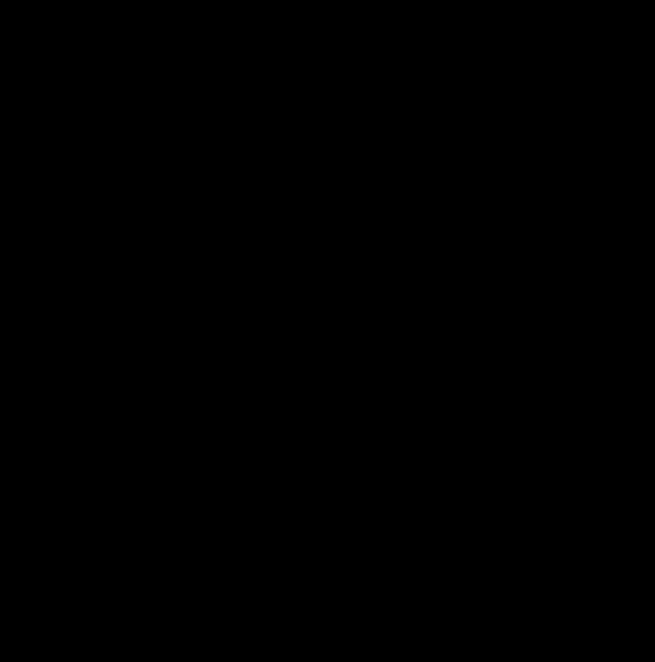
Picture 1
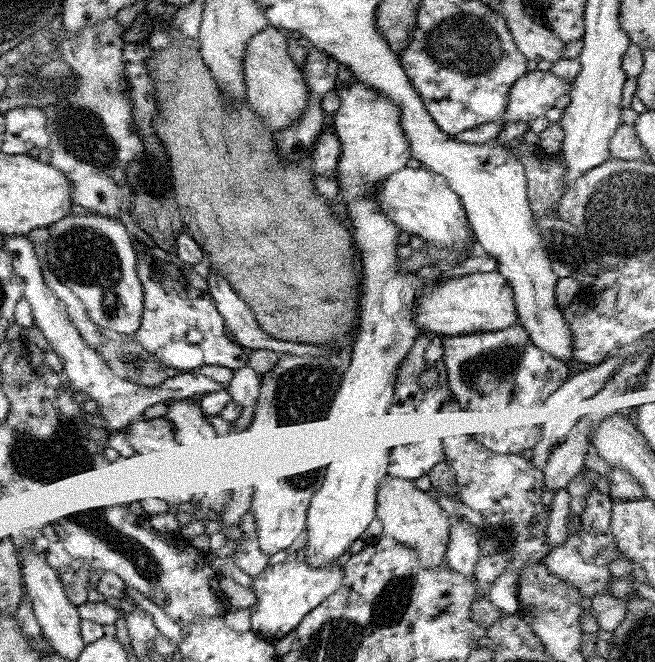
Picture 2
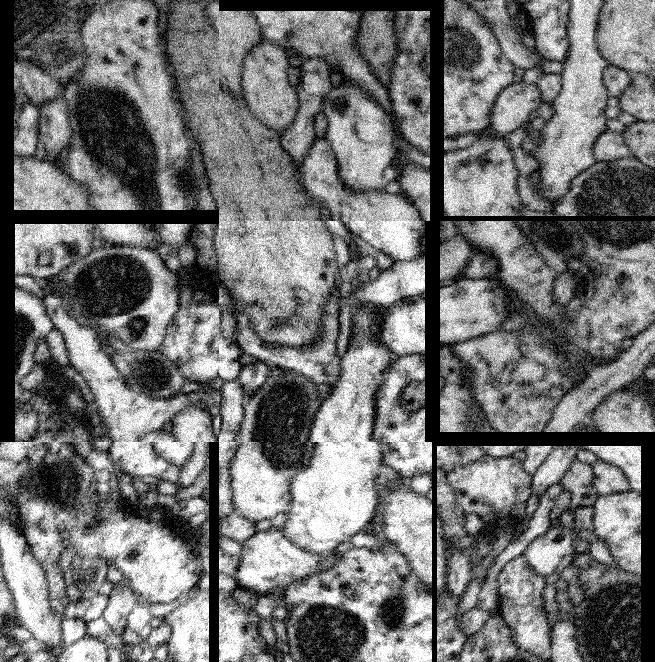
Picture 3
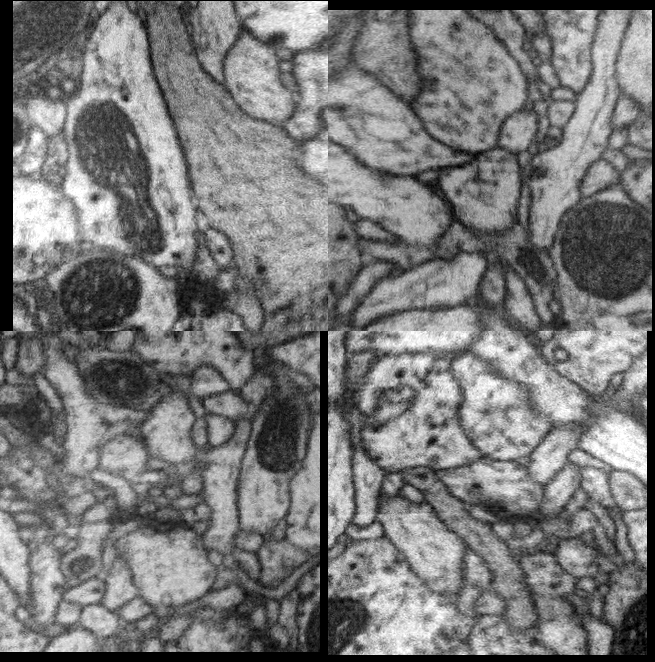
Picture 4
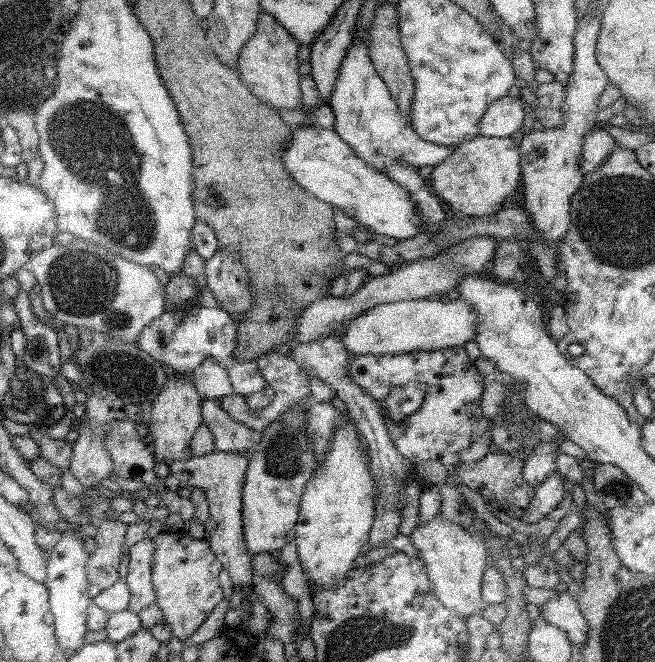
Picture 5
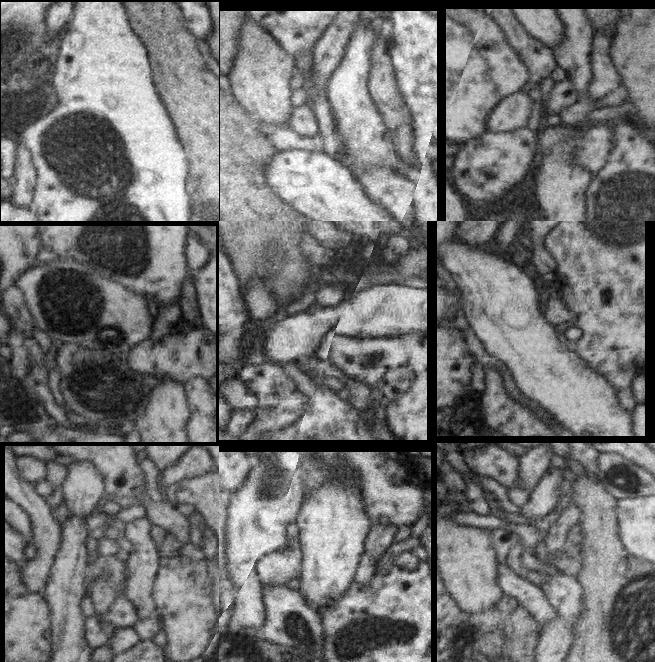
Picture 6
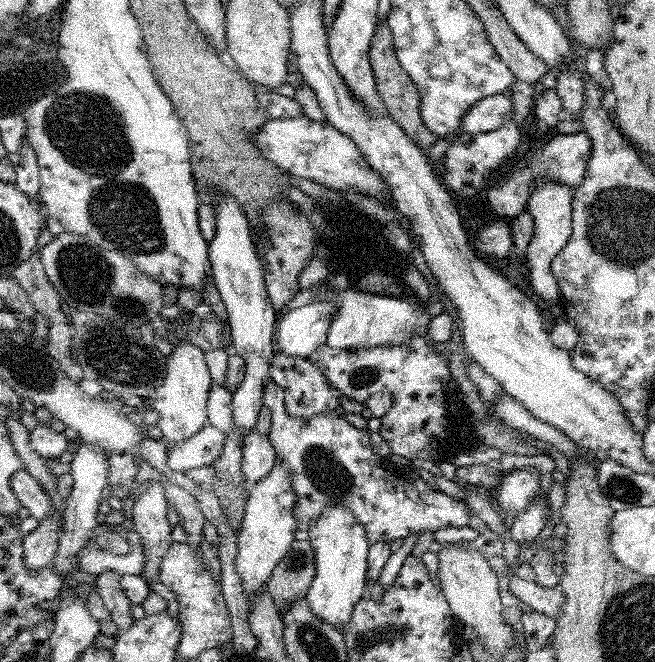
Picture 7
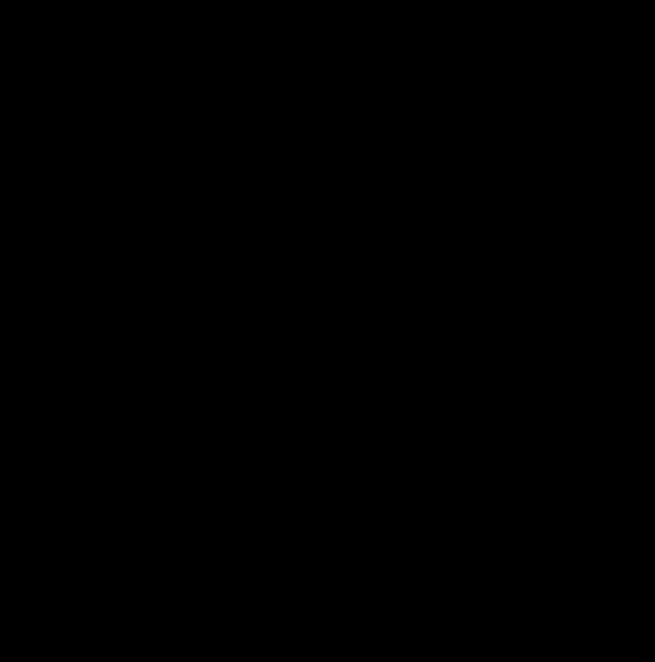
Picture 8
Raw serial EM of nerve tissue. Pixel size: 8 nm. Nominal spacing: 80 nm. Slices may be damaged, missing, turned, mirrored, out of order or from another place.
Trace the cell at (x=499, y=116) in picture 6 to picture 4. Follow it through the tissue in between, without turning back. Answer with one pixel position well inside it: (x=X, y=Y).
(x=518, y=133)

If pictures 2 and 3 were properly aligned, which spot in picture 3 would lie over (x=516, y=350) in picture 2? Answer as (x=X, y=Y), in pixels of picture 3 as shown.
(x=526, y=347)

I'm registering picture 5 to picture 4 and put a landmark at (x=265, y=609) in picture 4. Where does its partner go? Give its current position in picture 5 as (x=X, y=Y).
(x=273, y=624)

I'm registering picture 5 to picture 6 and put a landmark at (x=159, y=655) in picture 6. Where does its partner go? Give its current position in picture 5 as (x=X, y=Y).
(x=161, y=638)

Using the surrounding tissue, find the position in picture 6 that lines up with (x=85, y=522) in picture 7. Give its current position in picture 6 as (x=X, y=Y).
(x=78, y=550)

